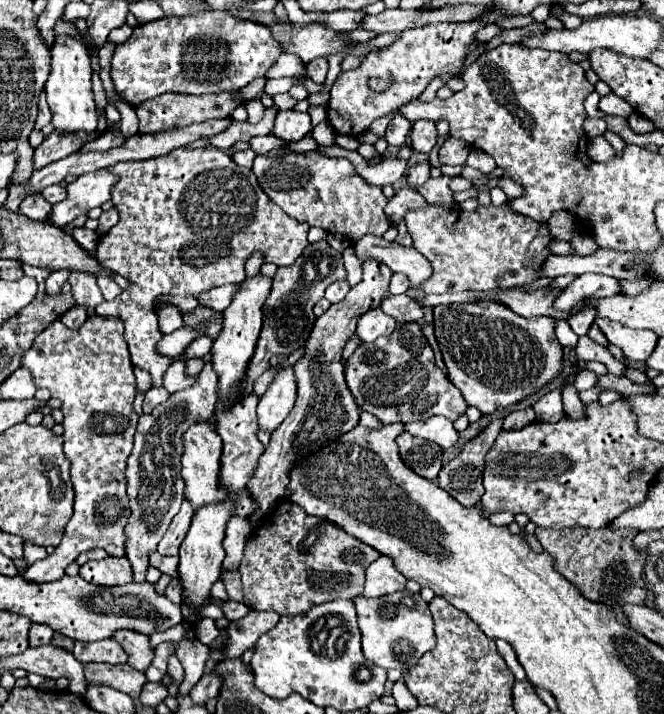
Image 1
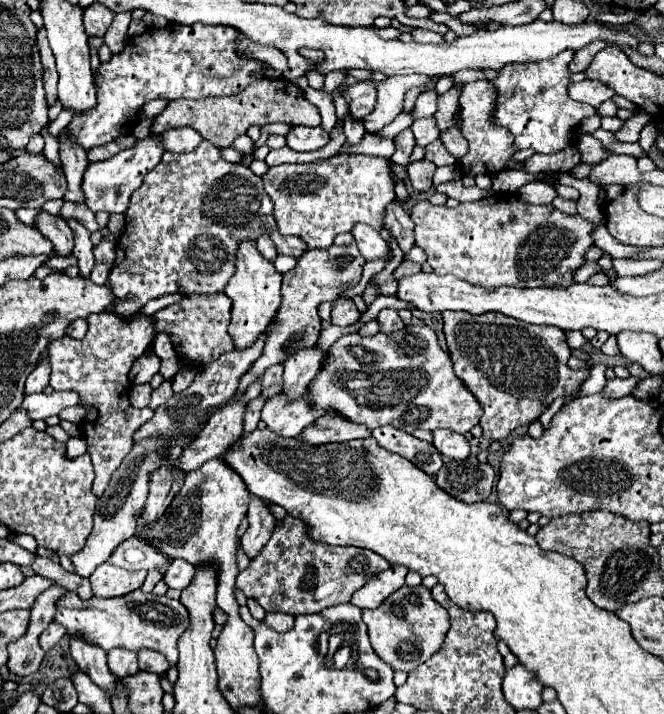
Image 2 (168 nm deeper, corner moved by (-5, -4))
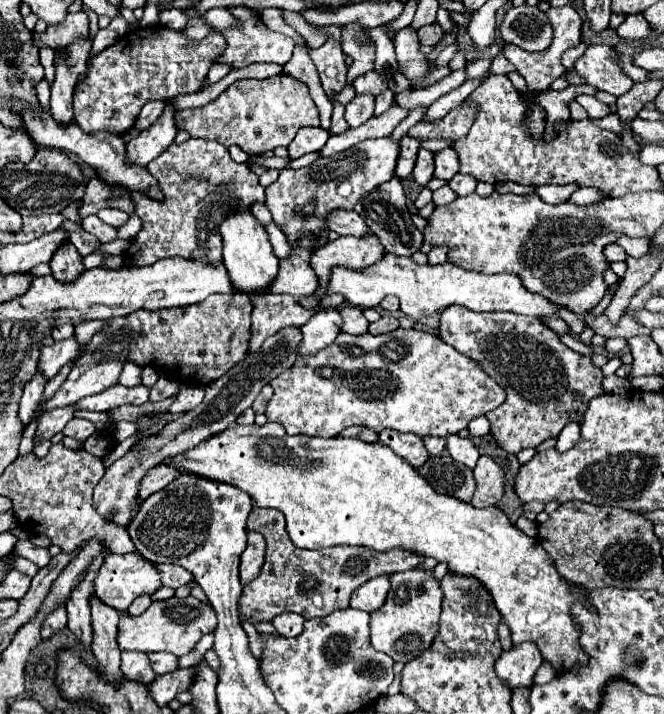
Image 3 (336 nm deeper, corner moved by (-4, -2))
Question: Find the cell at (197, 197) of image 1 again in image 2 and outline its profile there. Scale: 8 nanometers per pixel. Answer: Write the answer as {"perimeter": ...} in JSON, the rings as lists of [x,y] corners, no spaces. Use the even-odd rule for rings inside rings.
{"perimeter":[[[204,140],[196,150],[188,154],[164,152],[158,166],[146,174],[142,186],[132,192],[130,206],[126,210],[126,228],[116,240],[116,262],[110,272],[112,292],[116,292],[116,312],[114,316],[130,318],[140,312],[140,308],[164,294],[214,294],[222,292],[236,272],[236,248],[244,240],[258,240],[264,232],[270,234],[278,254],[302,256],[306,252],[304,240],[298,236],[282,236],[276,228],[276,218],[272,216],[274,204],[264,192],[262,178],[256,176],[244,164],[226,162],[214,144]]]}

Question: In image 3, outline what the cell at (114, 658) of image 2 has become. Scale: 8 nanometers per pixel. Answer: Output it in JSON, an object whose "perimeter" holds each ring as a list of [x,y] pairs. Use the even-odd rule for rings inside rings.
{"perimeter":[[[121,652],[121,672],[141,684],[151,684],[157,676],[151,670],[151,662],[147,654],[139,654],[139,652]]]}

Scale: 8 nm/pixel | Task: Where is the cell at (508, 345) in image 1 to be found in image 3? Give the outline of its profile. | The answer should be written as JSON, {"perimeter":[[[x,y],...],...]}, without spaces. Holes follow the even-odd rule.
{"perimeter":[[[451,306],[441,312],[439,322],[439,338],[463,356],[473,358],[499,386],[505,388],[507,400],[499,408],[487,412],[485,416],[491,422],[491,436],[495,436],[495,440],[507,454],[519,454],[525,448],[537,448],[547,438],[557,438],[563,426],[571,422],[571,418],[575,418],[575,422],[581,424],[583,410],[587,410],[587,402],[591,398],[597,398],[599,394],[605,394],[601,386],[601,368],[595,368],[591,358],[567,348],[559,340],[559,336],[537,318],[519,318],[519,314],[507,312],[483,314],[467,310],[463,306]]]}

